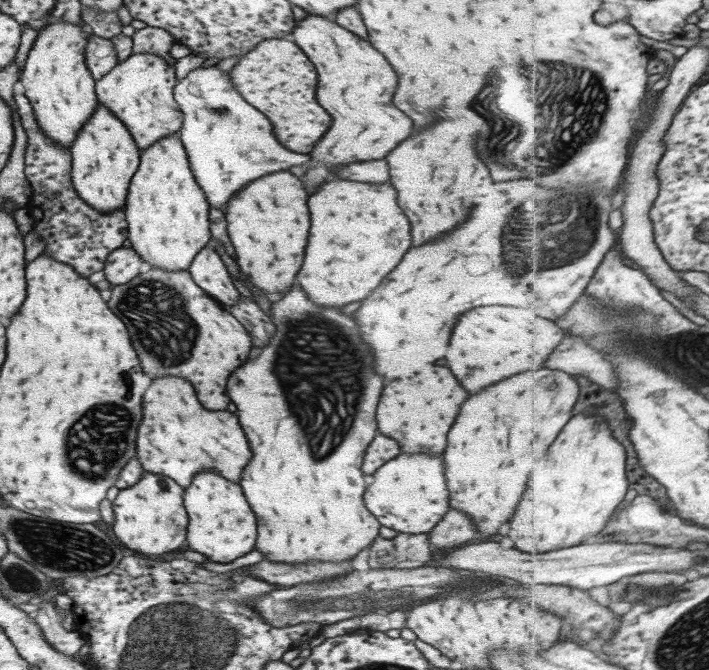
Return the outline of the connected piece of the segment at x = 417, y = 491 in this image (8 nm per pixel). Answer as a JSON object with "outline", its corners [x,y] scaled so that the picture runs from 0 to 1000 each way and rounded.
{"outline":[[[563,676],[557,684],[532,697],[523,713],[526,719],[513,731],[512,755],[520,767],[529,770],[529,776],[535,778],[537,785],[551,788],[561,796],[604,796],[632,764],[633,739],[622,679]]]}

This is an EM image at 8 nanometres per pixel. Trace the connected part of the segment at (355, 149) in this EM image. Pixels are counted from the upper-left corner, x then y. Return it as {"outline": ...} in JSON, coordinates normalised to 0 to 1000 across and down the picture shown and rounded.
{"outline":[[[433,19],[425,33],[416,34],[410,48],[413,63],[441,93],[447,107],[444,146],[453,161],[470,176],[464,194],[447,212],[439,227],[439,242],[430,257],[433,272],[453,275],[464,263],[464,251],[492,245],[495,239],[540,236],[554,224],[571,200],[580,197],[580,179],[551,158],[551,140],[560,128],[560,116],[546,90],[512,57],[478,42],[461,25]]]}

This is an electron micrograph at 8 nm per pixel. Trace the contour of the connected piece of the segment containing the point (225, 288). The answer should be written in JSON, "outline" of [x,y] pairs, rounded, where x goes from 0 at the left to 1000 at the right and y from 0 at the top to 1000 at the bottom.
{"outline":[[[289,366],[278,375],[262,404],[271,419],[317,463],[322,463],[343,434],[326,421],[312,385],[298,366]]]}

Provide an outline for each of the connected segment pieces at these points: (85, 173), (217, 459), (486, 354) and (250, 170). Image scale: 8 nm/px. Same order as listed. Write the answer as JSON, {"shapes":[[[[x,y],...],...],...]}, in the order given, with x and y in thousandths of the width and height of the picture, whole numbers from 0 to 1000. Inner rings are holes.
{"shapes":[[[[137,154],[100,210],[99,267],[103,281],[133,315],[150,318],[175,307],[182,270],[196,245],[197,224],[176,187],[147,157]]],[[[230,561],[213,567],[202,588],[190,681],[169,699],[161,725],[166,730],[188,725],[199,713],[199,706],[207,703],[243,713],[260,730],[271,710],[286,700],[303,703],[315,713],[336,721],[339,704],[353,684],[354,675],[331,616],[289,612],[264,567]]],[[[678,457],[678,460],[667,460],[667,463],[656,463],[656,469],[650,469],[636,493],[636,504],[633,504],[633,516],[628,525],[628,543],[630,549],[639,555],[639,561],[650,570],[650,576],[656,582],[664,582],[661,588],[667,588],[667,582],[690,576],[707,564],[740,555],[740,552],[763,552],[769,537],[774,534],[774,528],[780,525],[780,519],[786,519],[798,497],[795,491],[780,478],[749,472],[735,460],[721,460],[721,457]]],[[[303,97],[281,99],[267,106],[260,116],[248,121],[243,131],[243,145],[257,167],[257,187],[250,199],[260,218],[267,251],[296,307],[307,310],[315,318],[323,294],[329,293],[334,284],[340,284],[348,272],[371,260],[405,254],[410,248],[430,248],[436,242],[436,233],[413,230],[388,209],[388,203],[382,200],[379,179],[368,167],[362,167],[357,158],[351,158],[331,137],[331,131],[323,122],[320,106],[312,106]]]]}

